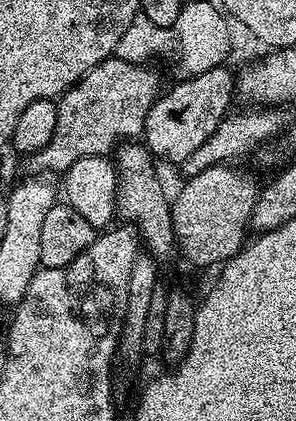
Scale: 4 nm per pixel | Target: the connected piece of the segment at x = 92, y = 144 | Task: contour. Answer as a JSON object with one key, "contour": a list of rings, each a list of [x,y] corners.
{"contour":[[[112,57],[81,76],[58,96],[57,130],[53,132],[53,141],[36,155],[26,156],[25,163],[31,170],[28,172],[62,173],[73,165],[73,161],[81,161],[81,157],[106,156],[120,141],[138,140],[143,133],[145,117],[161,94],[159,79],[151,69]]]}

